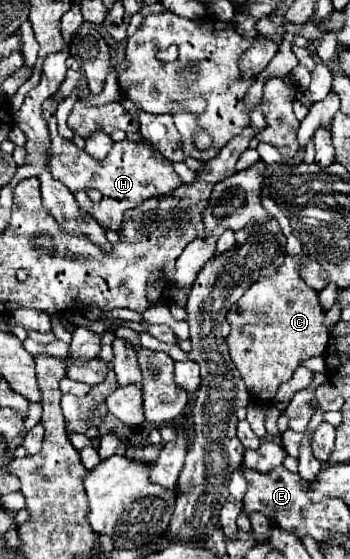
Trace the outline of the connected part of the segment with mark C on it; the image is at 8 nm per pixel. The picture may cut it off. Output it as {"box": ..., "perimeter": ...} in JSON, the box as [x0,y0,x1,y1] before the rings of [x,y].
{"box":[226,257,328,407],"perimeter":[[[286,257],[282,267],[276,271],[276,275],[272,275],[270,279],[260,279],[256,281],[240,299],[238,303],[234,303],[226,315],[232,331],[226,337],[226,345],[230,351],[230,359],[236,365],[236,369],[240,371],[248,395],[254,403],[268,407],[272,405],[272,397],[276,397],[278,387],[286,381],[290,381],[294,369],[310,359],[310,357],[318,357],[326,353],[328,347],[328,333],[324,329],[324,311],[318,303],[318,291],[310,289],[298,275],[298,261],[294,257]]]}

